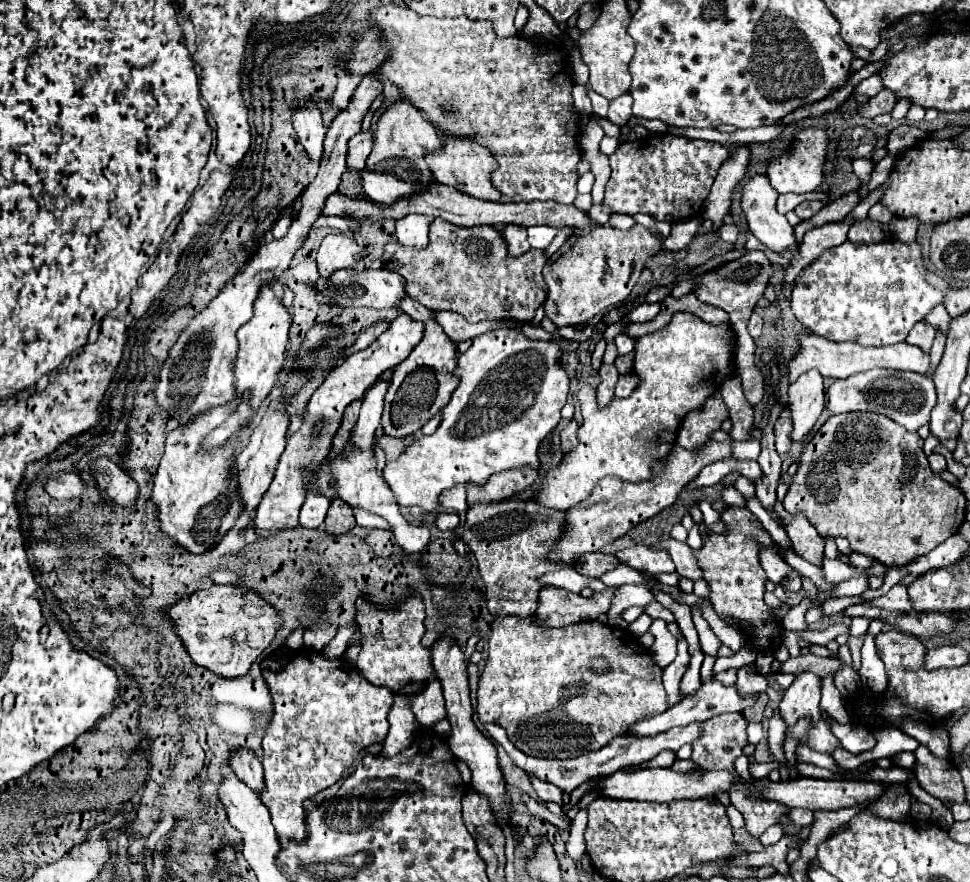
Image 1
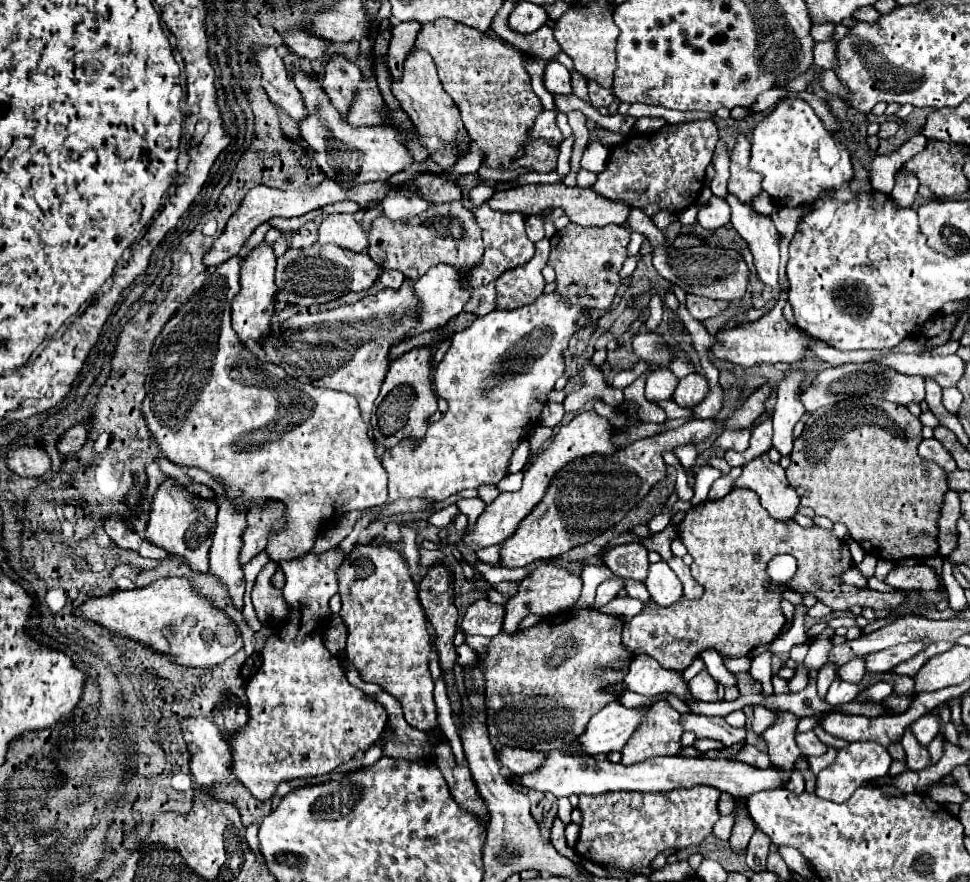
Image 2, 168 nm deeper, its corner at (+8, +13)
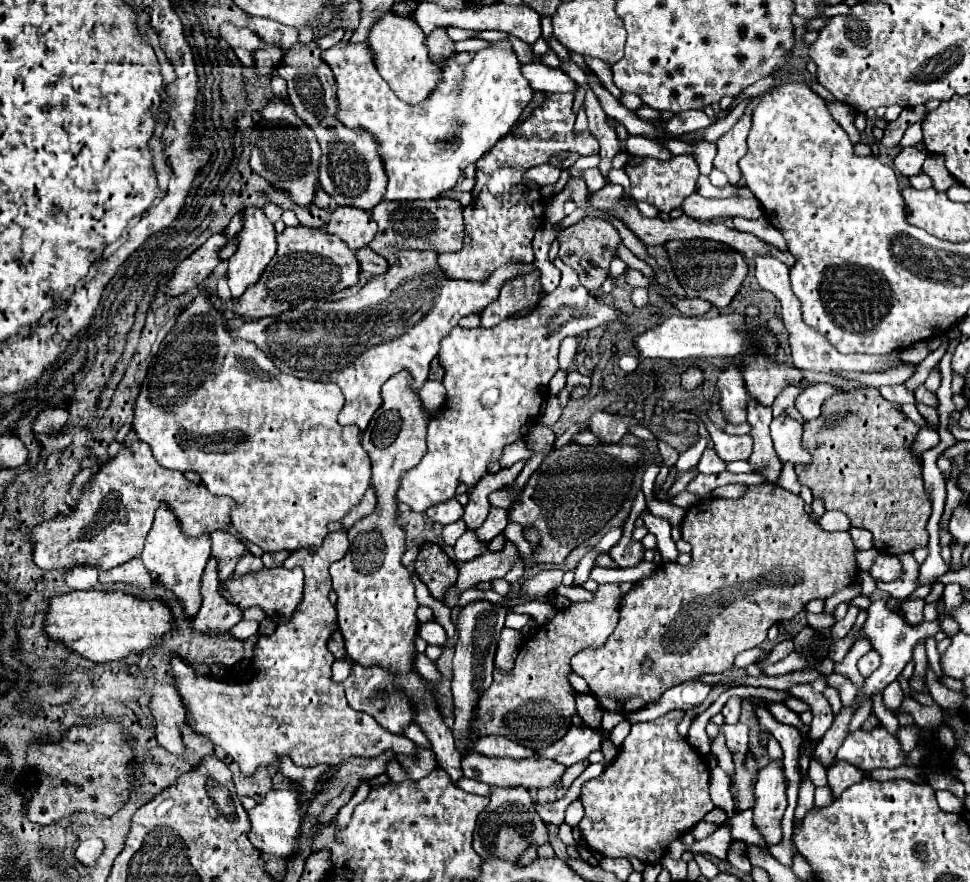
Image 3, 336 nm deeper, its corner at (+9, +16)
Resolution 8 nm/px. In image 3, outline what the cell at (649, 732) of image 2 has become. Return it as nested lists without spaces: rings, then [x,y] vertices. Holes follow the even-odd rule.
[[[671,710],[651,722],[633,724],[617,758],[601,776],[583,784],[581,802],[585,806],[585,816],[579,822],[579,830],[587,848],[609,858],[631,856],[645,864],[657,864],[673,840],[679,840],[683,834],[693,830],[693,826],[715,808],[709,796],[709,766],[701,760],[703,756],[677,732],[677,724],[683,716],[683,710]]]

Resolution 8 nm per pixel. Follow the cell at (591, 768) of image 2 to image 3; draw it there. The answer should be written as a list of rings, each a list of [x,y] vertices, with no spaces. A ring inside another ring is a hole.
[[[467,752],[461,760],[461,768],[463,768],[463,776],[485,782],[489,786],[525,786],[529,790],[539,790],[539,788],[549,788],[549,786],[559,786],[561,778],[565,774],[565,766],[563,764],[555,764],[555,760],[539,760],[537,756],[529,758],[529,760],[511,760],[511,758],[489,758],[477,752]]]

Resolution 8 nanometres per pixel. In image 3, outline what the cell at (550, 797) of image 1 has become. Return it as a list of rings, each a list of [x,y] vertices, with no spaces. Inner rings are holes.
[[[477,736],[473,750],[479,754],[485,754],[485,756],[507,756],[507,758],[515,758],[515,760],[535,756],[535,752],[531,748],[511,742],[505,736]]]

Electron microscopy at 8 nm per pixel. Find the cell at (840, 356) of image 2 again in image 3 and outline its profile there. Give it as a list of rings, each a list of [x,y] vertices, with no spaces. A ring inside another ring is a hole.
[[[761,216],[759,220],[733,218],[733,224],[735,224],[737,230],[755,234],[755,236],[759,236],[761,240],[765,240],[765,242],[769,242],[769,244],[775,244],[781,252],[787,252],[787,244],[785,244],[785,240],[781,238],[781,234],[771,226],[771,222],[769,222],[765,216]]]

